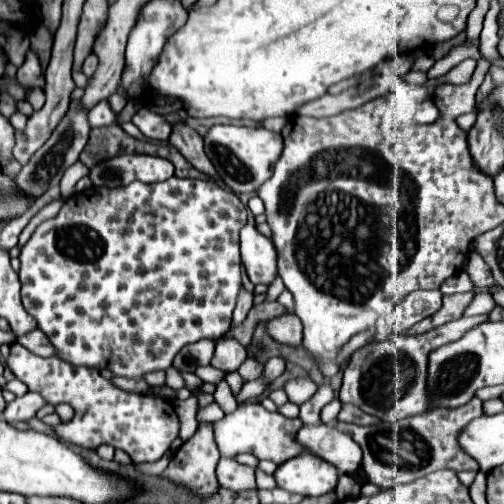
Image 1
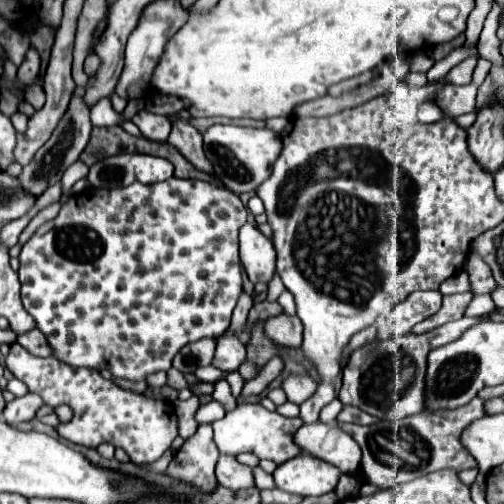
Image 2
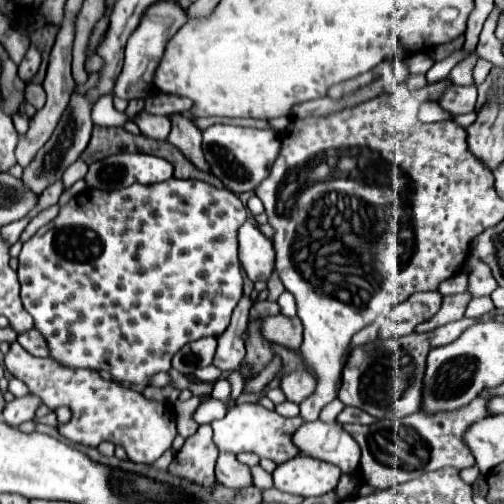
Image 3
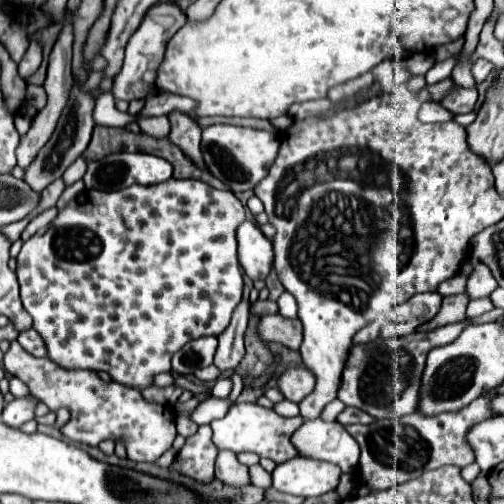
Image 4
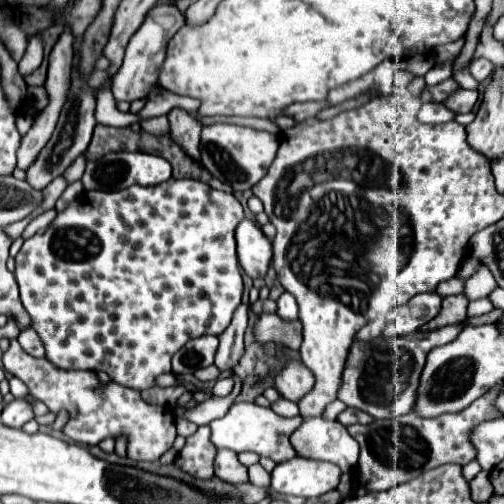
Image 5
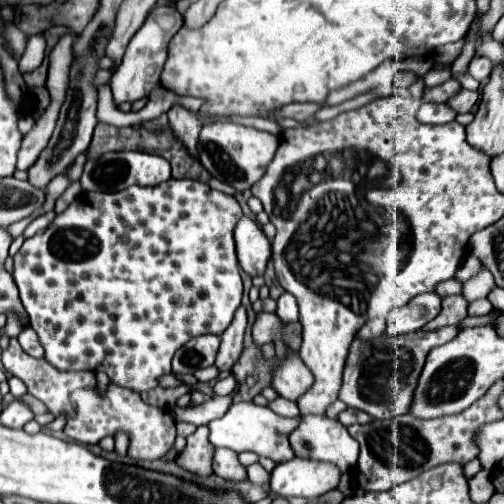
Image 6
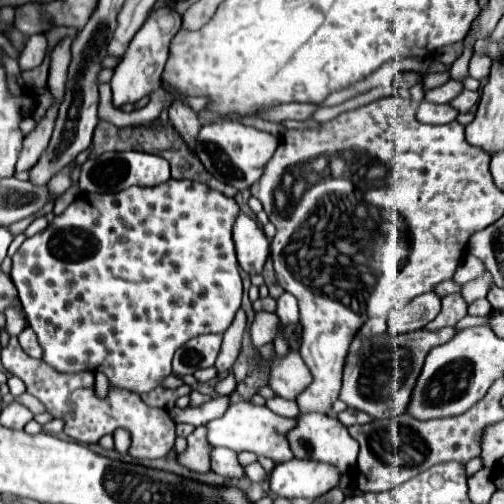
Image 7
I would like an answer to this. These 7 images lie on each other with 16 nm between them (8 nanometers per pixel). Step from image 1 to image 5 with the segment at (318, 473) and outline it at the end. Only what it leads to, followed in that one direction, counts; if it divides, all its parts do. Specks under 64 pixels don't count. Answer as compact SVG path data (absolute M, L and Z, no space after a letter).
M292 458L282 462L272 472L272 488L280 494L292 494L302 498L322 496L338 486L340 468L328 462L310 458Z

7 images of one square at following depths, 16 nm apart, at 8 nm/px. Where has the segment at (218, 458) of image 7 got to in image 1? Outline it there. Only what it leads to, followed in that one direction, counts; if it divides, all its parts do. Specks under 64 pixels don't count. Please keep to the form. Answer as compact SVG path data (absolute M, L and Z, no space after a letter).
M220 458L216 476L222 488L228 488L232 492L242 492L242 490L256 490L256 476L254 468L238 464L234 458Z

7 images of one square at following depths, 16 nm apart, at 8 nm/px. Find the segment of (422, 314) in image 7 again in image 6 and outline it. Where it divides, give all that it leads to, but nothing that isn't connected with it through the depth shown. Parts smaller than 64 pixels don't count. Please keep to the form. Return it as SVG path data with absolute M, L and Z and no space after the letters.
M436 292L420 294L412 298L406 306L394 308L386 318L386 336L402 336L420 330L440 312L442 298Z

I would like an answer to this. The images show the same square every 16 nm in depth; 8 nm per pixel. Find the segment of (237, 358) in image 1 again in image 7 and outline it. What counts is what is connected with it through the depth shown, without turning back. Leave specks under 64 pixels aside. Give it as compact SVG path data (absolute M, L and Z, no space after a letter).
M240 308L234 316L234 322L230 324L228 332L222 334L222 350L220 350L220 356L216 358L216 370L218 374L220 372L228 372L232 368L232 364L236 362L238 354L240 354L240 348L242 348L242 334L244 334L244 328L246 328L246 314L244 310Z

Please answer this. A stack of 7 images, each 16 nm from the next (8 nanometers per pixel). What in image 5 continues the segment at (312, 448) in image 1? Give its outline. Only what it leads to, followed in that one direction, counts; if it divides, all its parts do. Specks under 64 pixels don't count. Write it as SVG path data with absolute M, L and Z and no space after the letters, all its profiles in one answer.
M306 418L290 436L290 442L298 456L332 462L342 472L352 472L358 464L358 444L338 420Z

